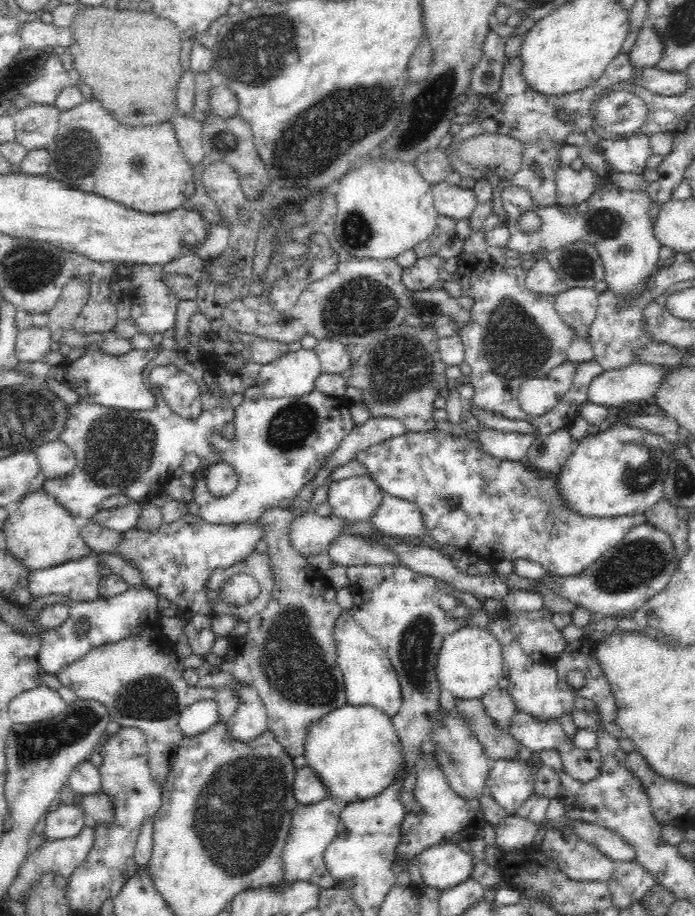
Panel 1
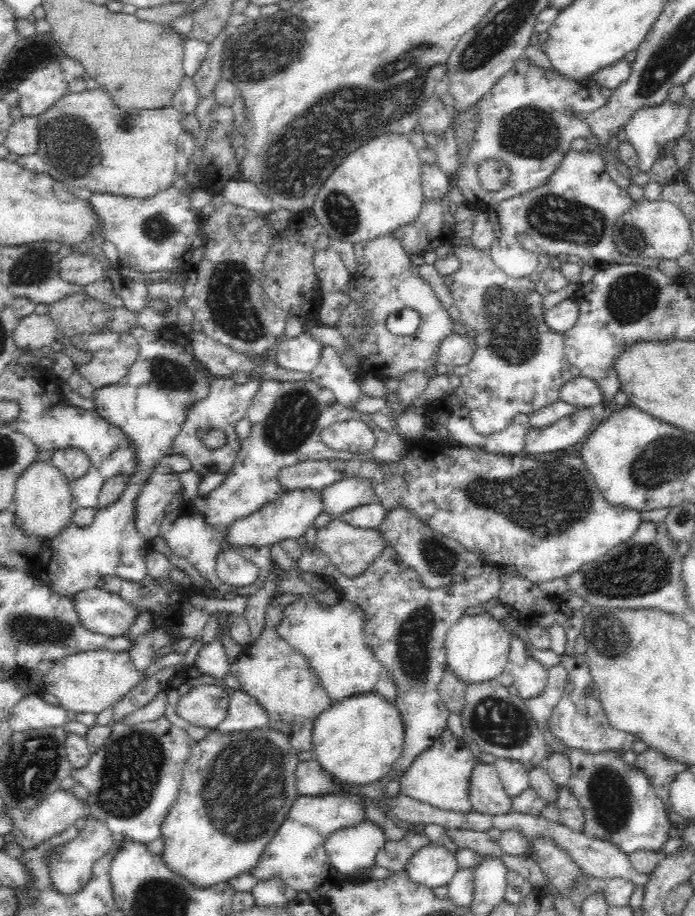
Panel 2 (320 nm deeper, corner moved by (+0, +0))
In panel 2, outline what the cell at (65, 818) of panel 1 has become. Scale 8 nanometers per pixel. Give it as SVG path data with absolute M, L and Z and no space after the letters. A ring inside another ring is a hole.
M60 788L57 792L50 794L44 801L33 806L32 809L6 808L4 814L10 816L12 829L10 834L23 849L32 848L38 842L50 838L50 836L59 835L70 826L73 826L79 818L86 817L90 813L90 808L86 802L79 800L74 796L72 790L63 790Z

